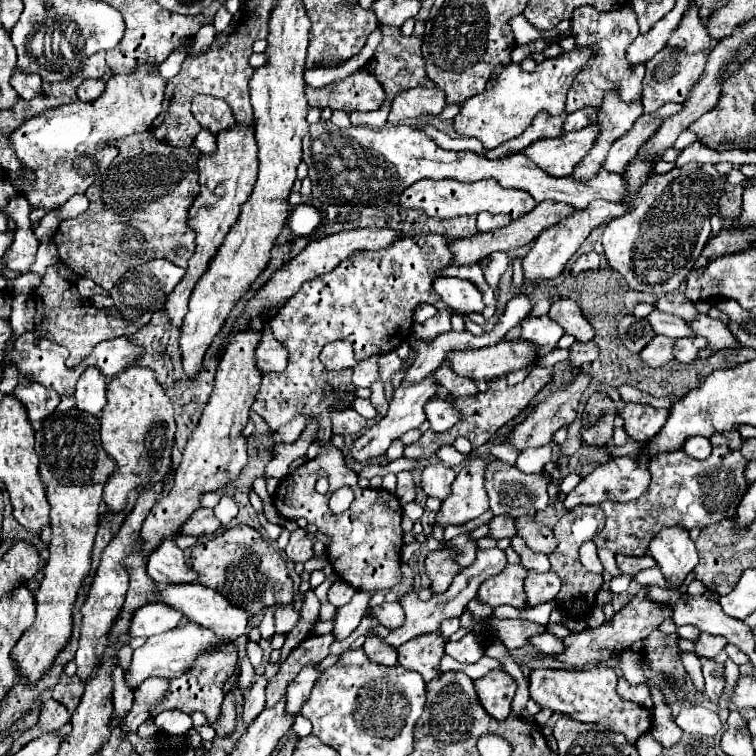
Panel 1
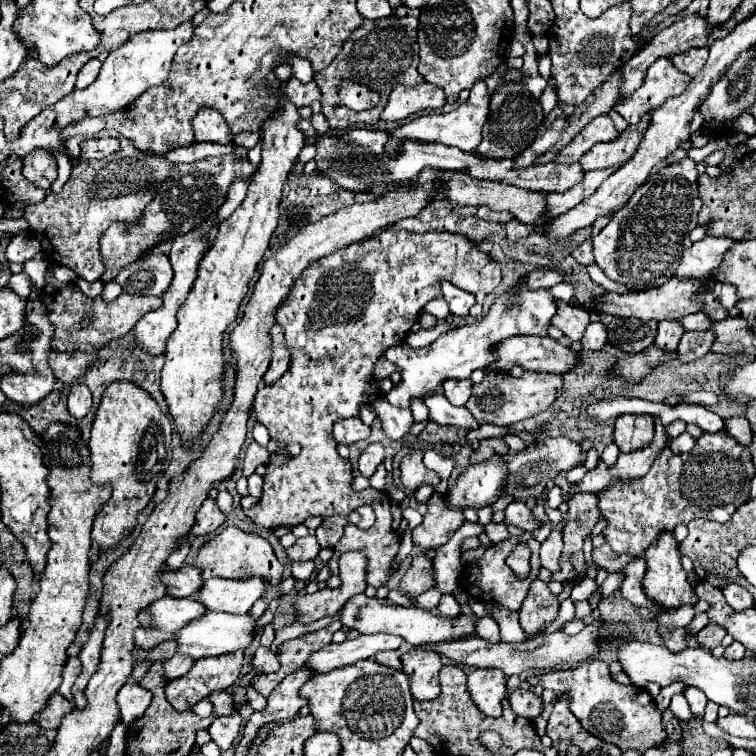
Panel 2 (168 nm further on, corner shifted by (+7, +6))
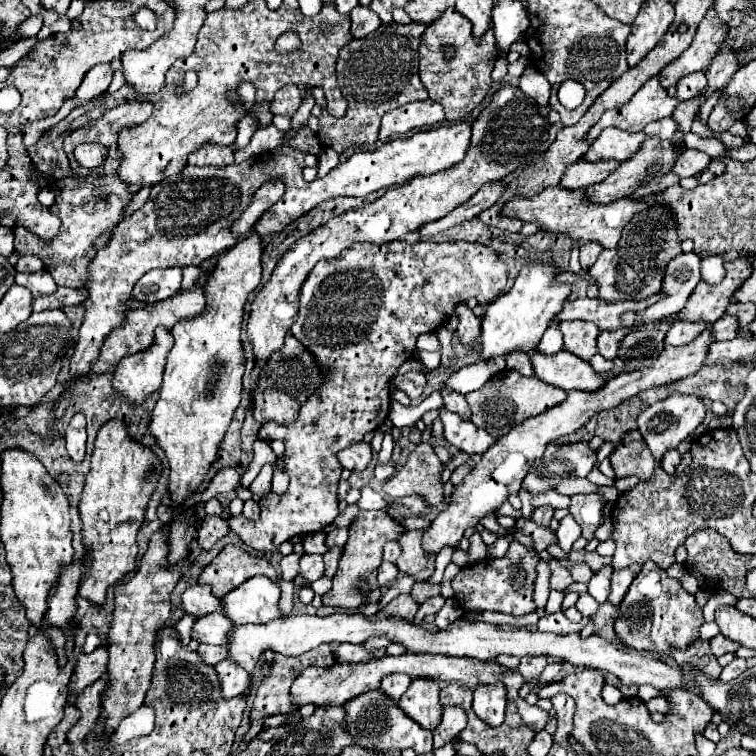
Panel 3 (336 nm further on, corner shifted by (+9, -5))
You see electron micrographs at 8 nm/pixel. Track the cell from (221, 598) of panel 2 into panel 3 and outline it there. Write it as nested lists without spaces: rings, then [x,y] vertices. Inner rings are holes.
[[[255,575],[223,597],[223,613],[235,625],[269,623],[277,617],[283,617],[279,609],[279,597],[281,587],[277,583],[265,575]]]

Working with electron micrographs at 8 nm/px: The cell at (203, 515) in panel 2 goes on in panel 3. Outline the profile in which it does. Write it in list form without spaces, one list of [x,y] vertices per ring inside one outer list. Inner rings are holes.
[[[205,515],[199,527],[199,535],[197,535],[197,543],[209,551],[219,539],[223,539],[229,533],[229,525],[223,517],[219,515]]]

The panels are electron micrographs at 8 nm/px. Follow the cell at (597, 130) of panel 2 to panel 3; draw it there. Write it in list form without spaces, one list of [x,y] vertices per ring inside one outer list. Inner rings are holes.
[[[607,127],[591,143],[591,149],[585,153],[585,159],[589,161],[599,161],[599,159],[627,161],[639,151],[645,139],[647,139],[645,133],[629,133],[617,127]]]

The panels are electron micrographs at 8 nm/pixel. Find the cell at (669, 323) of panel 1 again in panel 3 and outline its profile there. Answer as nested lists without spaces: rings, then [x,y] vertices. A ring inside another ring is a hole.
[[[723,315],[717,323],[713,323],[713,337],[715,341],[735,339],[739,335],[739,319],[735,315]]]

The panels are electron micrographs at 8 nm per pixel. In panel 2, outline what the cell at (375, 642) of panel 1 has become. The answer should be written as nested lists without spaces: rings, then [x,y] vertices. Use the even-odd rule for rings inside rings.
[[[389,650],[389,652],[377,652],[377,654],[375,654],[375,660],[377,660],[379,664],[389,666],[389,668],[401,670],[401,660],[399,660],[399,654],[397,654],[397,652],[393,652],[393,650]]]

